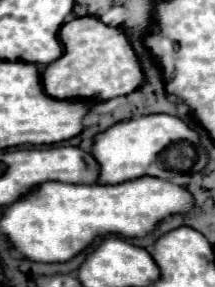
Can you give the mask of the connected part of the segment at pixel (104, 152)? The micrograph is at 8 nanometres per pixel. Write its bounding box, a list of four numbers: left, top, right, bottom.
[93,115,197,185]

